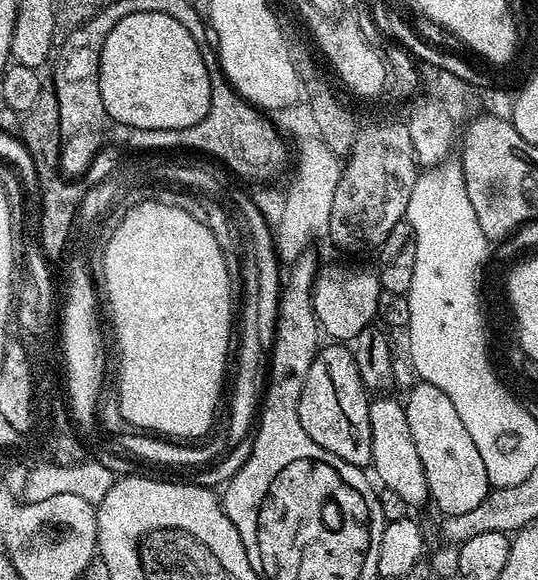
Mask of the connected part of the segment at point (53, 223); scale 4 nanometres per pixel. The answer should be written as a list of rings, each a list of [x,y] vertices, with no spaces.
[[[44,89],[42,96],[38,96],[38,104],[34,104],[34,108],[27,110],[19,119],[18,137],[23,142],[26,152],[30,152],[30,160],[34,160],[34,168],[40,181],[38,198],[52,205],[45,208],[44,215],[40,218],[40,249],[48,246],[44,251],[45,258],[49,254],[59,254],[63,259],[68,250],[68,237],[72,234],[72,228],[74,229],[73,215],[64,214],[64,210],[71,211],[78,207],[81,195],[72,191],[73,183],[60,170],[59,108],[58,100],[51,89]]]

